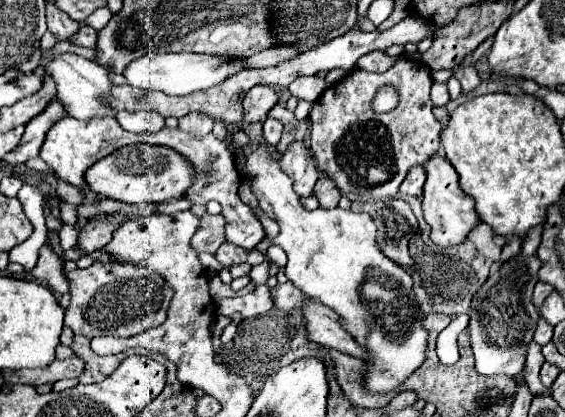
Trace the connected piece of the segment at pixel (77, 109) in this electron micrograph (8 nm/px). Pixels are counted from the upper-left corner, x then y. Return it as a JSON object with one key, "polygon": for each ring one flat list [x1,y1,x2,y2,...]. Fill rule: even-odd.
{"polygon":[[63,52,53,56,51,60,43,62,41,68,45,70,45,74,49,74,57,86,57,96,61,98,63,106,67,106,67,114,77,118,77,120,93,120,93,118,115,118,115,108,111,106,111,80,109,80,109,72,99,66,93,60,87,60,79,54,71,54,71,52]]}

